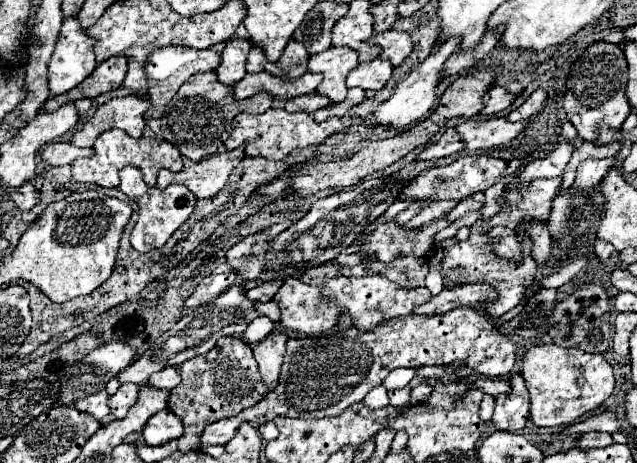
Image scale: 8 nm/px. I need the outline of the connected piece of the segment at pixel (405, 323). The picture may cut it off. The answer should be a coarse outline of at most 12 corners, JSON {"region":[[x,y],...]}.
{"region":[[467,306],[287,340],[279,386],[207,426],[339,416],[395,368],[507,376],[515,346]]}

